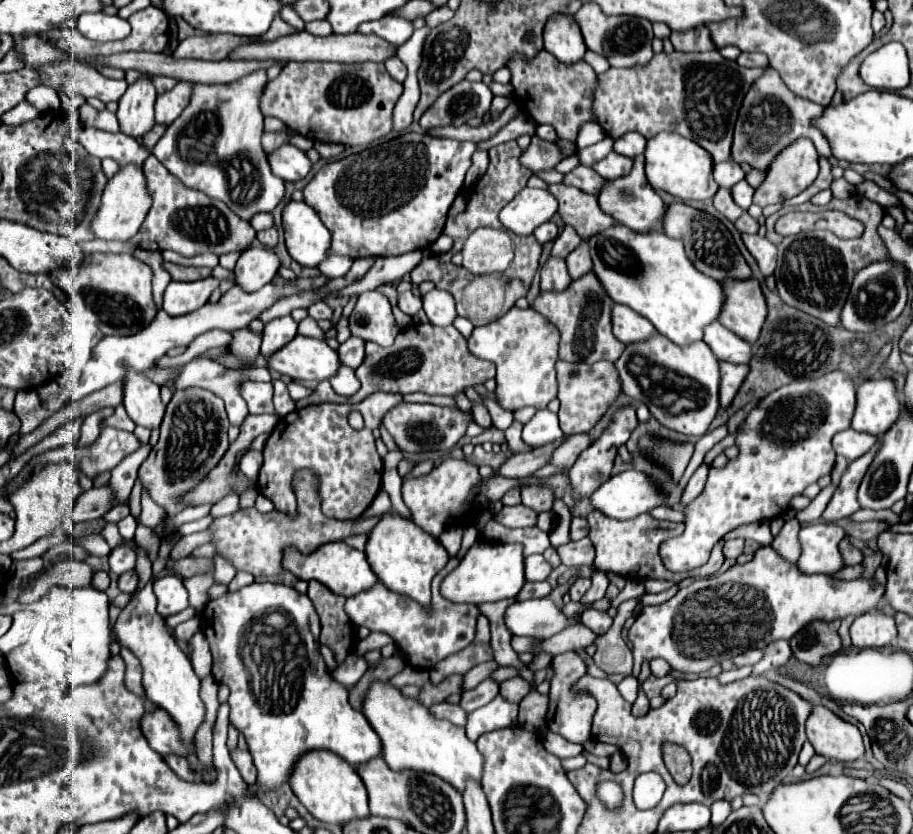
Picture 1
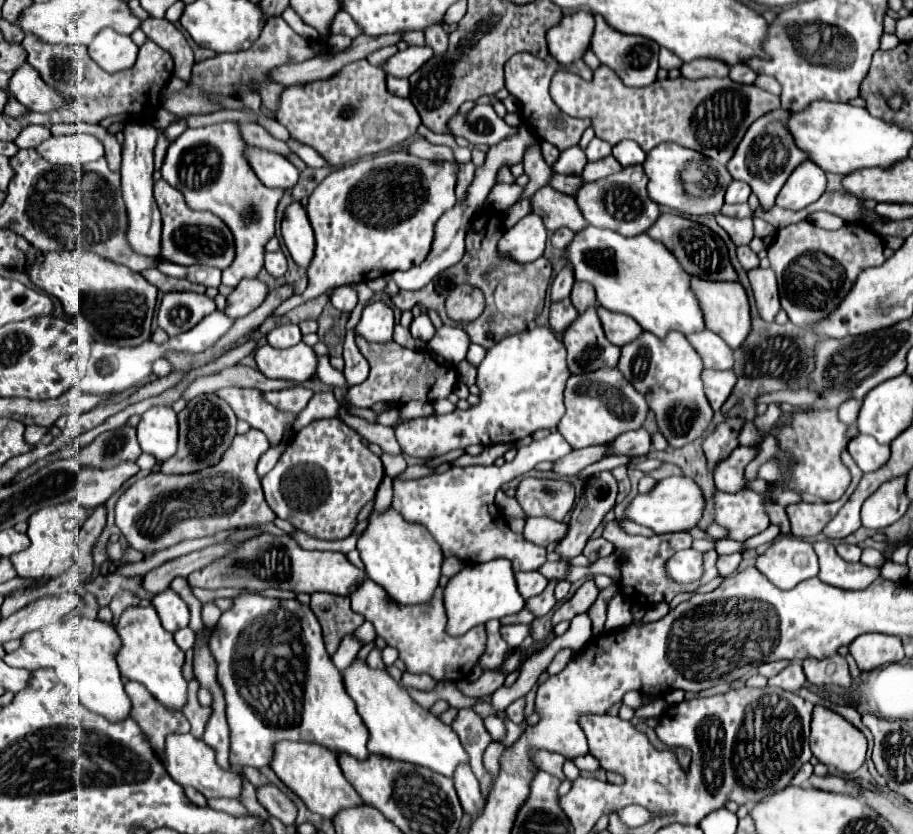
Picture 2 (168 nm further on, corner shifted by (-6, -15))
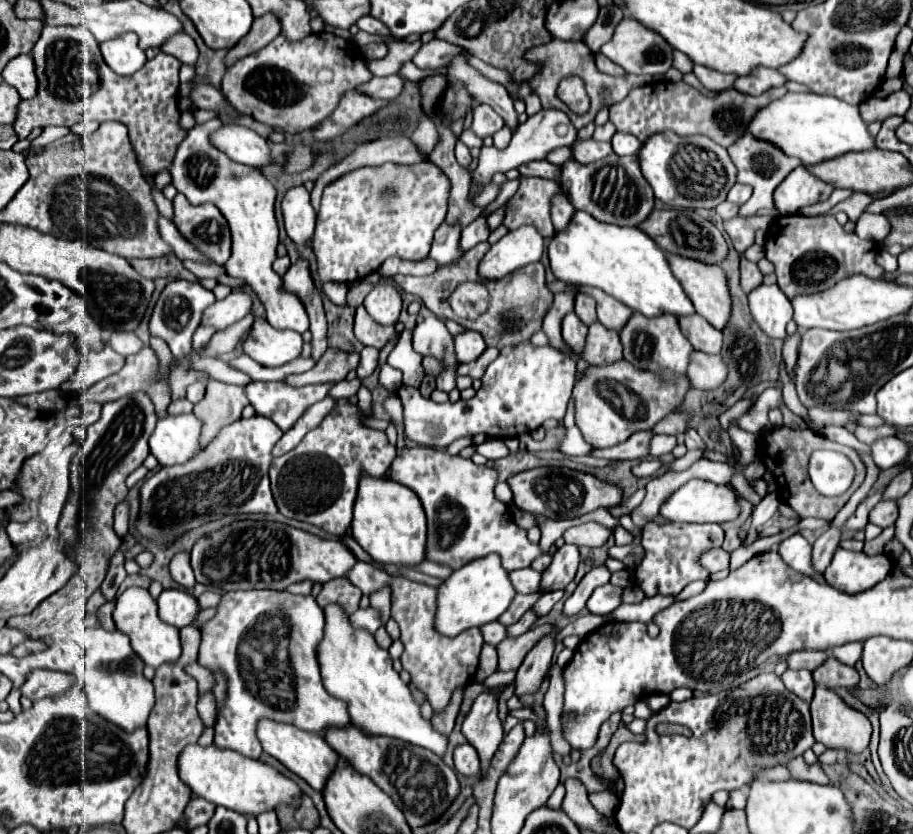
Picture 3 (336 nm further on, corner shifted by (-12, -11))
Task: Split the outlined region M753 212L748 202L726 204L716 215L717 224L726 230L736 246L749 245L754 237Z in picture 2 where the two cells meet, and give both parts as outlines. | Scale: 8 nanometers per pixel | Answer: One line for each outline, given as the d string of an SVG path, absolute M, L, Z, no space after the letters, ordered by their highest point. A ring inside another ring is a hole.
M748 202L737 204L724 203L720 213L733 218L752 218L754 216L753 212L751 211L751 206L749 206Z
M725 214L716 215L717 224L726 230L736 246L749 245L754 237L752 218L733 218Z

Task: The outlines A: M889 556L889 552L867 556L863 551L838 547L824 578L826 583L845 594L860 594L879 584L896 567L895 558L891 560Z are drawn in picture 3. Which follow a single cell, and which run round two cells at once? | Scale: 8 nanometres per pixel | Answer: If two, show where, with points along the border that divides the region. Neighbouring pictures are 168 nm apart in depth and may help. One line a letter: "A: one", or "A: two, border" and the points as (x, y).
A: one

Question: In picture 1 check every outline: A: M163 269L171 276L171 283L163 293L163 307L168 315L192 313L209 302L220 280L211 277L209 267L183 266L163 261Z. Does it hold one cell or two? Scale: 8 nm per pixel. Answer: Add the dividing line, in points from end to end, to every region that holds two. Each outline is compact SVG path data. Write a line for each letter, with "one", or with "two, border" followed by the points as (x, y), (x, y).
A: two, border (209, 276), (192, 281), (172, 280)

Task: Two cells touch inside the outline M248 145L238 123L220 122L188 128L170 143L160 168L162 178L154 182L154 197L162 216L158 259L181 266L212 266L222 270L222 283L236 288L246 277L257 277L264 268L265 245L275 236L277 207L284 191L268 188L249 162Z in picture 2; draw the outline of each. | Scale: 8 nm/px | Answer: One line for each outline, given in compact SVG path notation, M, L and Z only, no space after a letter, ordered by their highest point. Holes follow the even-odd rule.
M238 123L188 128L169 144L160 168L163 179L183 194L189 208L211 212L229 226L235 239L236 256L233 264L222 271L222 283L233 289L243 278L257 277L264 268L265 245L275 236L275 214L284 196L283 190L268 188L257 177L247 149Z
M165 179L154 182L154 197L162 216L162 233L158 259L181 266L212 266L225 270L233 264L235 239L229 226L215 214L189 208L185 197Z

